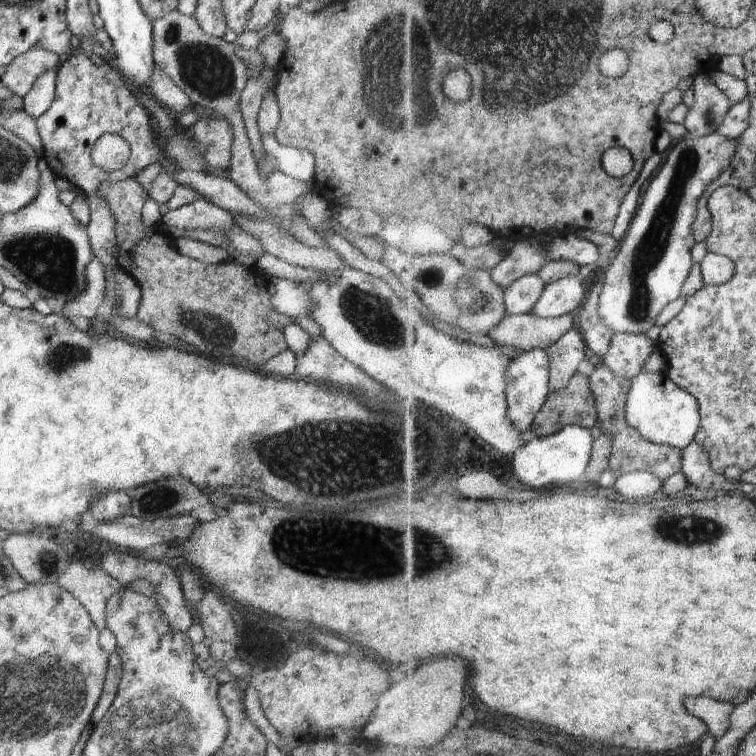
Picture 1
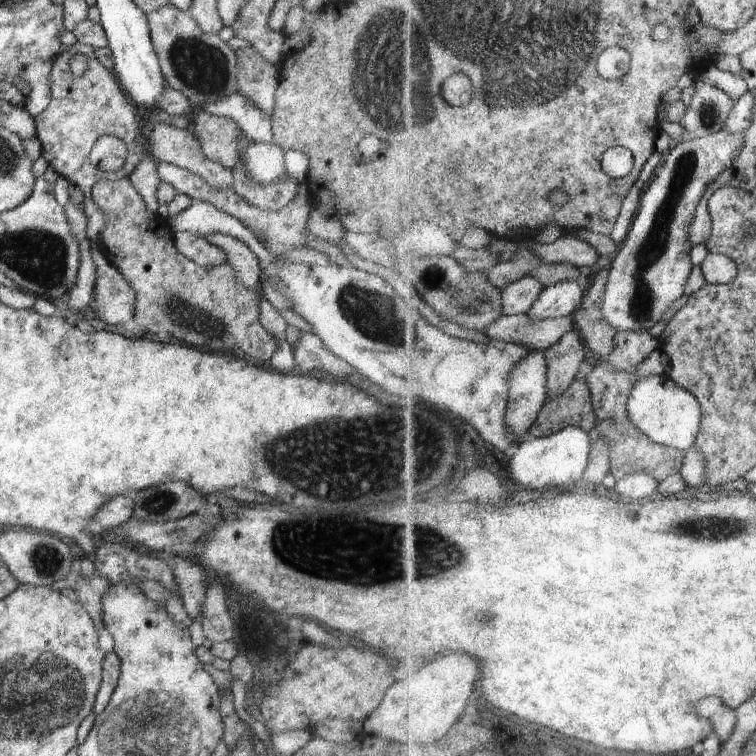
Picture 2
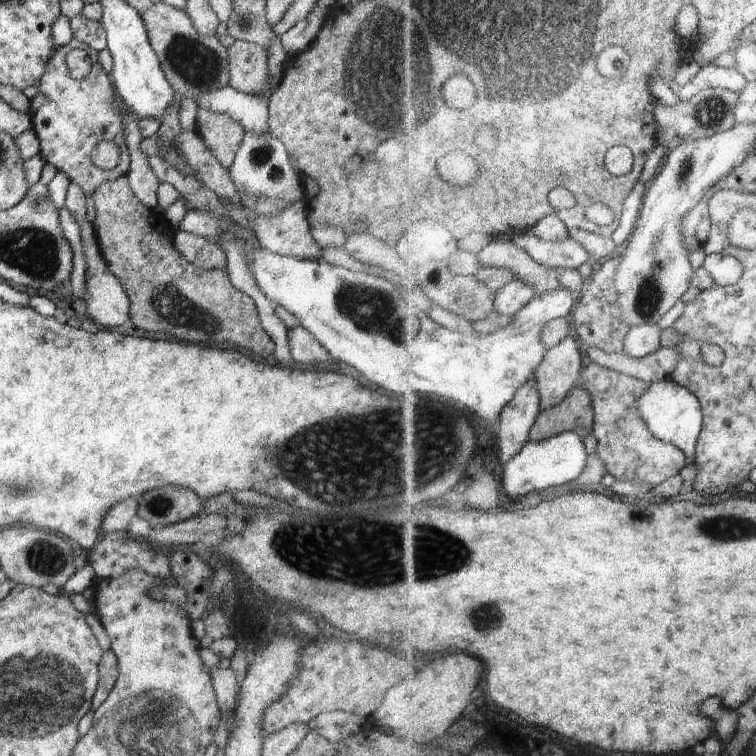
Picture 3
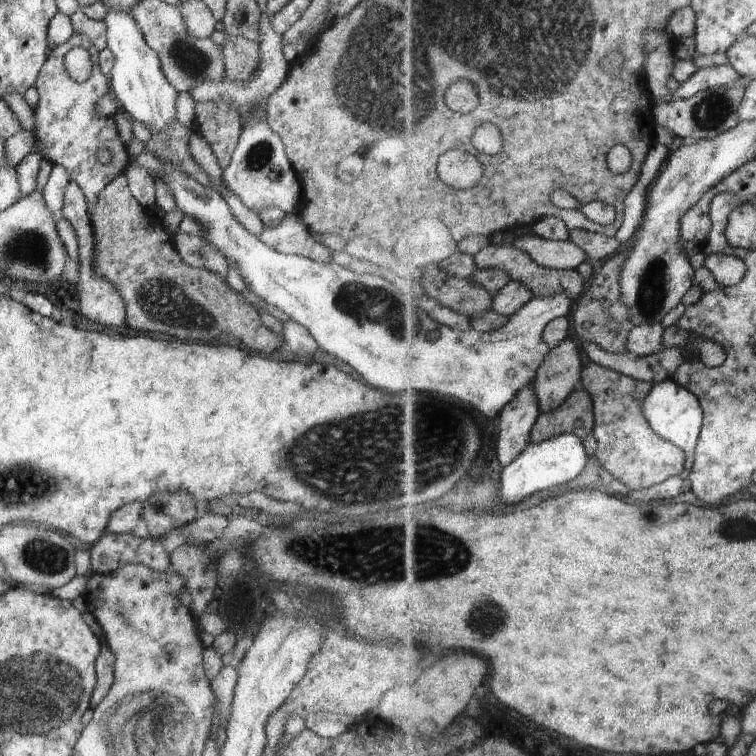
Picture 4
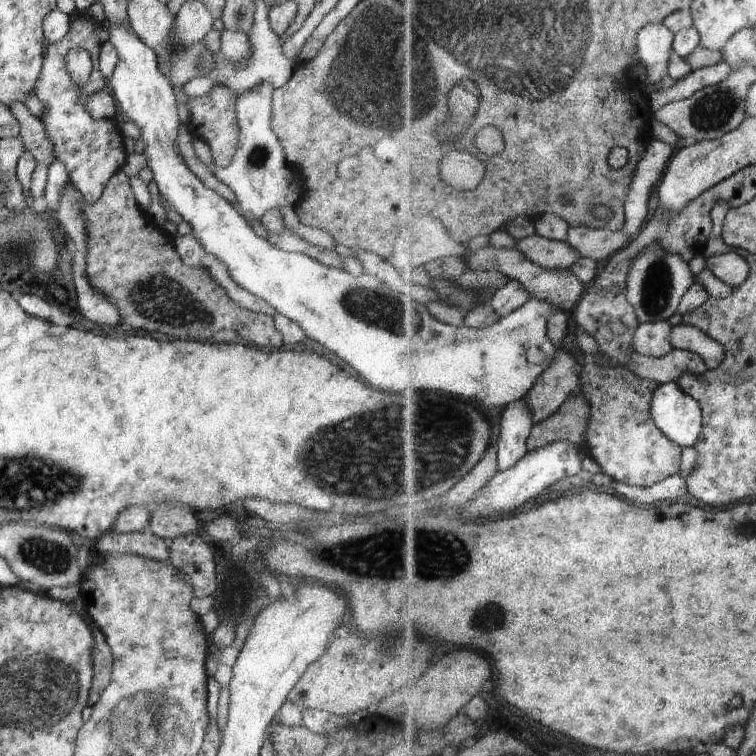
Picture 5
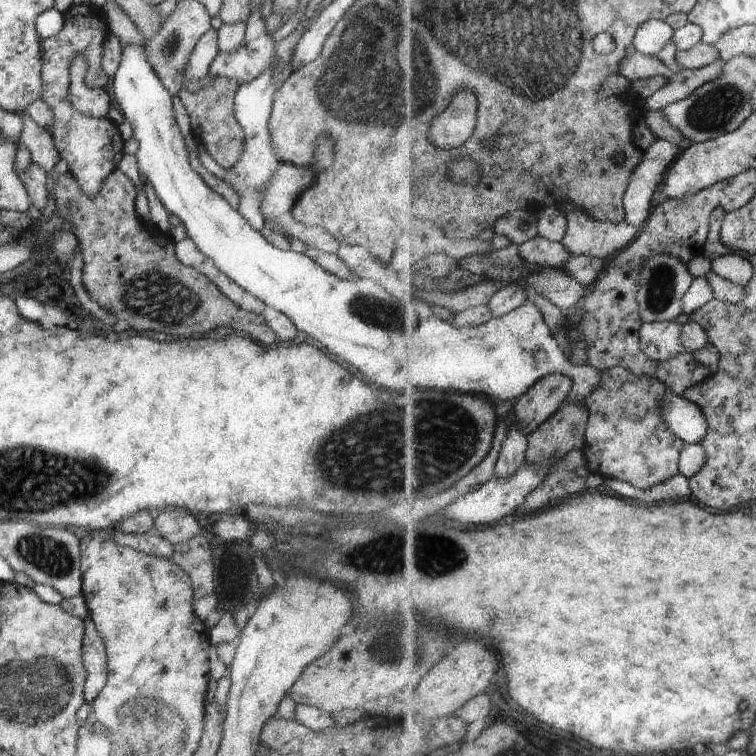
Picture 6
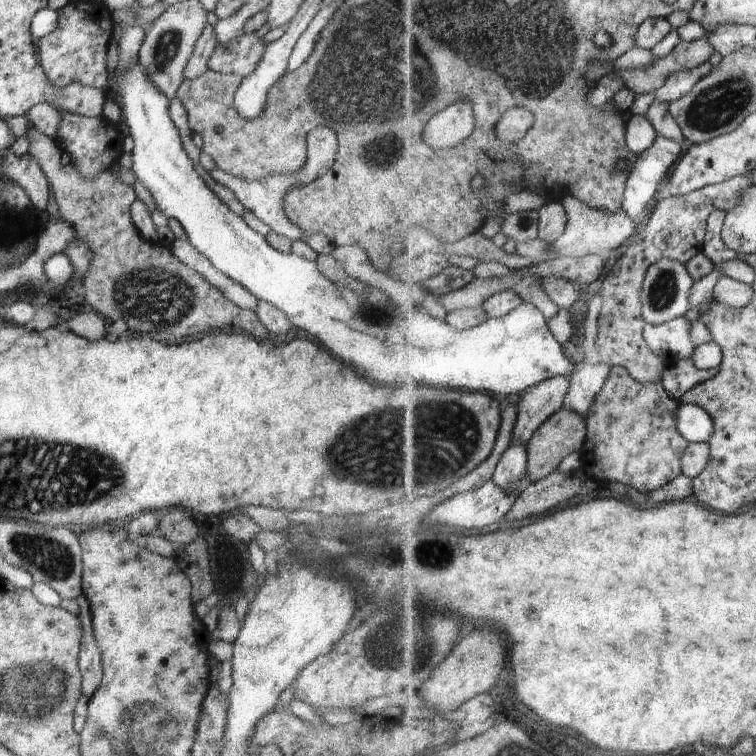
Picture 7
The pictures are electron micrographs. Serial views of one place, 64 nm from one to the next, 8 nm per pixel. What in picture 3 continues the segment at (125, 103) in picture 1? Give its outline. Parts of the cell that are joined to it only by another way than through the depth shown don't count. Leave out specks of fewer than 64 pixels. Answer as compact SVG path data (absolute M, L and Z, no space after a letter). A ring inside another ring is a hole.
M75 37L64 46L54 48L45 64L39 80L40 108L31 116L33 131L39 140L42 158L58 171L64 172L72 183L76 183L85 194L86 220L93 224L96 209L93 201L95 190L105 182L116 180L129 169L129 148L125 141L123 116L126 108L115 94L109 74L99 63L98 51ZM72 49L82 49L91 60L91 71L81 81L74 80L69 73L65 56ZM100 141L110 141L120 149L120 162L113 169L99 169L91 159L91 152Z

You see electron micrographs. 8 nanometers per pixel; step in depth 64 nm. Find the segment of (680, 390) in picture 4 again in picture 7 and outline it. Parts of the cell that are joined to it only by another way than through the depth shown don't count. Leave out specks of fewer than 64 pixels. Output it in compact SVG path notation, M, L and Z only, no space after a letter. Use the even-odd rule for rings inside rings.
M682 403L679 428L691 443L710 443L717 431L714 417L701 406Z

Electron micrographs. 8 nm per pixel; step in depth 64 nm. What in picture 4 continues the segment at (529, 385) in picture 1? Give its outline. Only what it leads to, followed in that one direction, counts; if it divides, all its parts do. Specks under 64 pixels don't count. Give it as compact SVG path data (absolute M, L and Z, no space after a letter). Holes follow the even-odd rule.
M526 389L501 415L498 454L500 464L506 468L519 460L531 446L531 436L541 416L535 391Z

